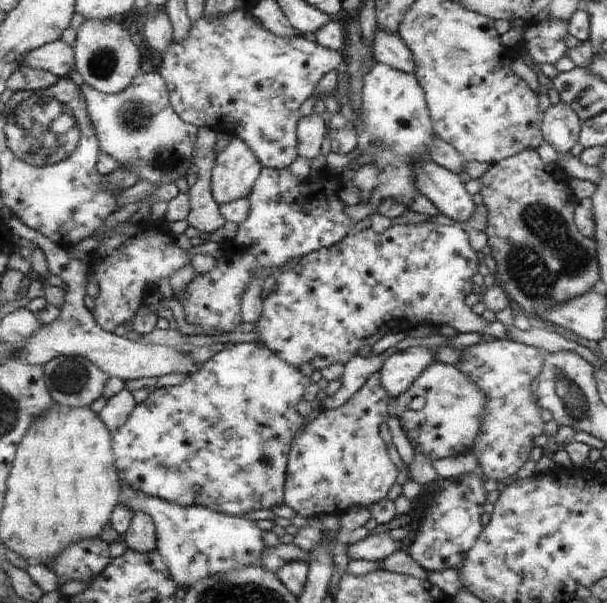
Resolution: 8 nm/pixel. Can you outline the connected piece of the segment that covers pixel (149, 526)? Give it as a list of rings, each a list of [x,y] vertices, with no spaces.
[[[135,514],[128,531],[123,536],[127,549],[148,554],[157,550],[157,527],[148,514]]]

